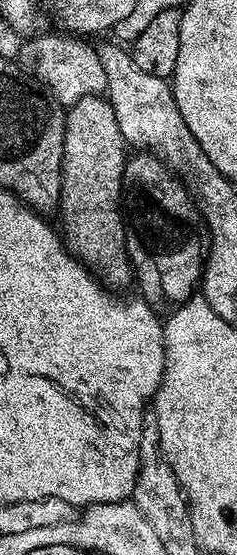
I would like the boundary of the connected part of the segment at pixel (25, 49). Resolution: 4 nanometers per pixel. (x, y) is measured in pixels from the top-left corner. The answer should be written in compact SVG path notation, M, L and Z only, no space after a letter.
M60 34L61 36L37 36L34 35L32 38L34 40L29 40L25 45L21 48L21 57L19 57L19 63L22 68L25 69L26 72L29 73L30 76L34 76L37 80L40 80L42 84L45 85L46 88L49 89L50 92L53 93L55 99L61 103L63 106L72 106L75 103L79 103L83 99L87 99L89 97L96 96L98 94L104 93L106 91L107 85L105 82L105 71L103 70L103 62L101 61L100 51L96 47L92 48L89 44L84 44L84 39L78 38L73 34Z

